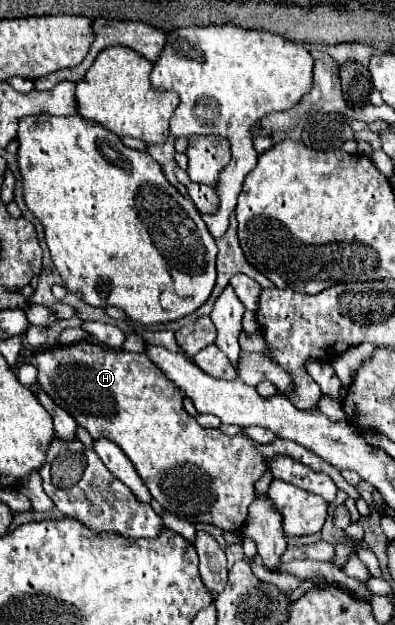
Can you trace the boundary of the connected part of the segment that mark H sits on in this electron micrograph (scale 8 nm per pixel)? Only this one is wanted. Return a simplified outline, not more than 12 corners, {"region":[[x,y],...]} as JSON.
{"region":[[88,341],[26,357],[94,441],[116,443],[172,515],[242,529],[286,453],[198,425],[144,353]]}

